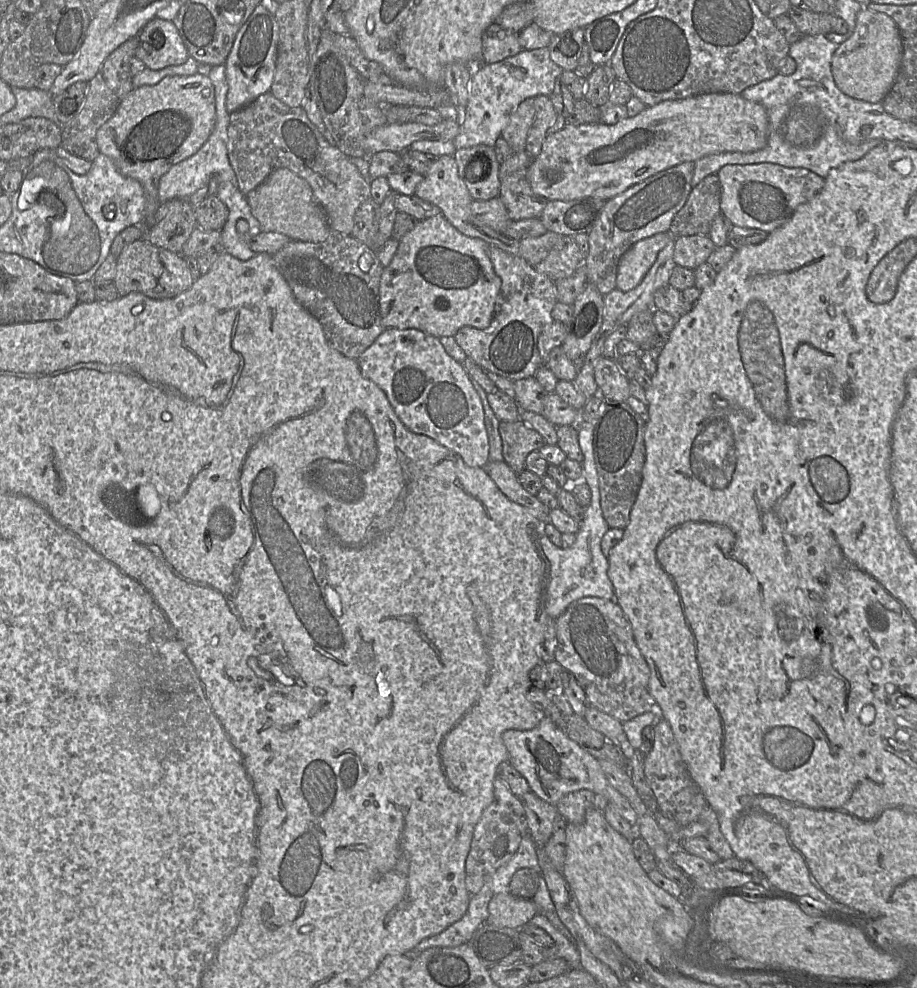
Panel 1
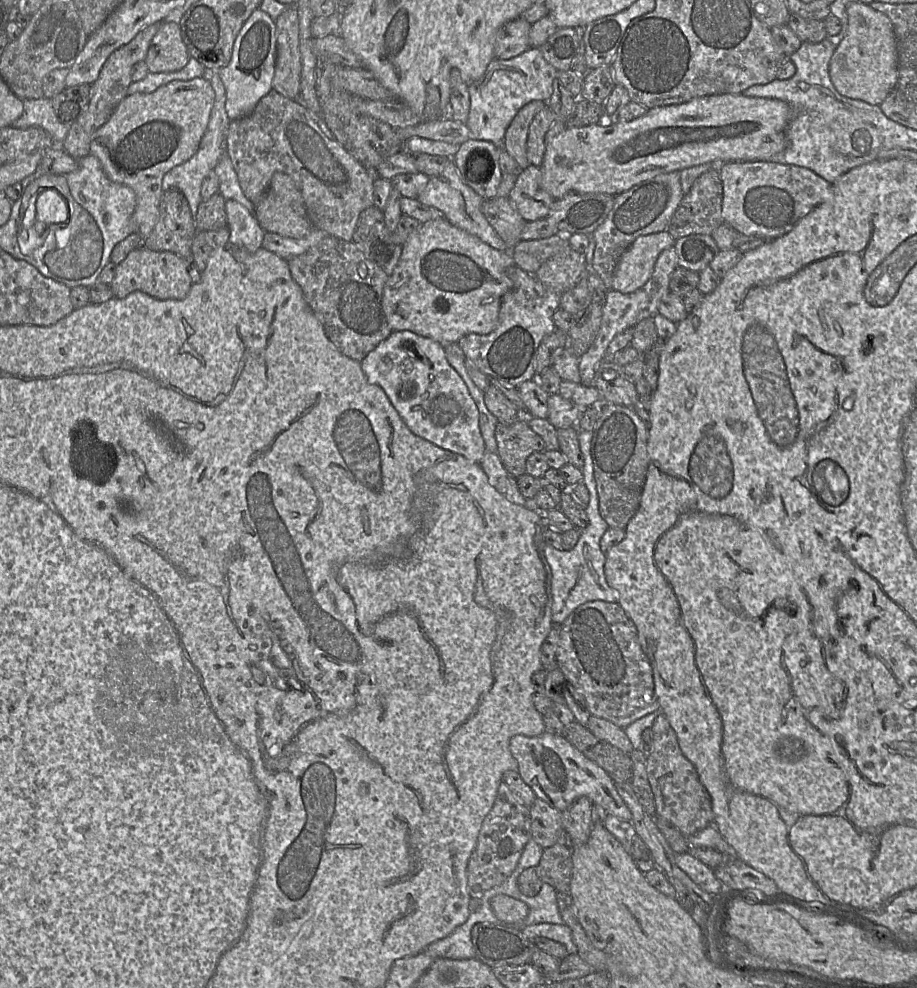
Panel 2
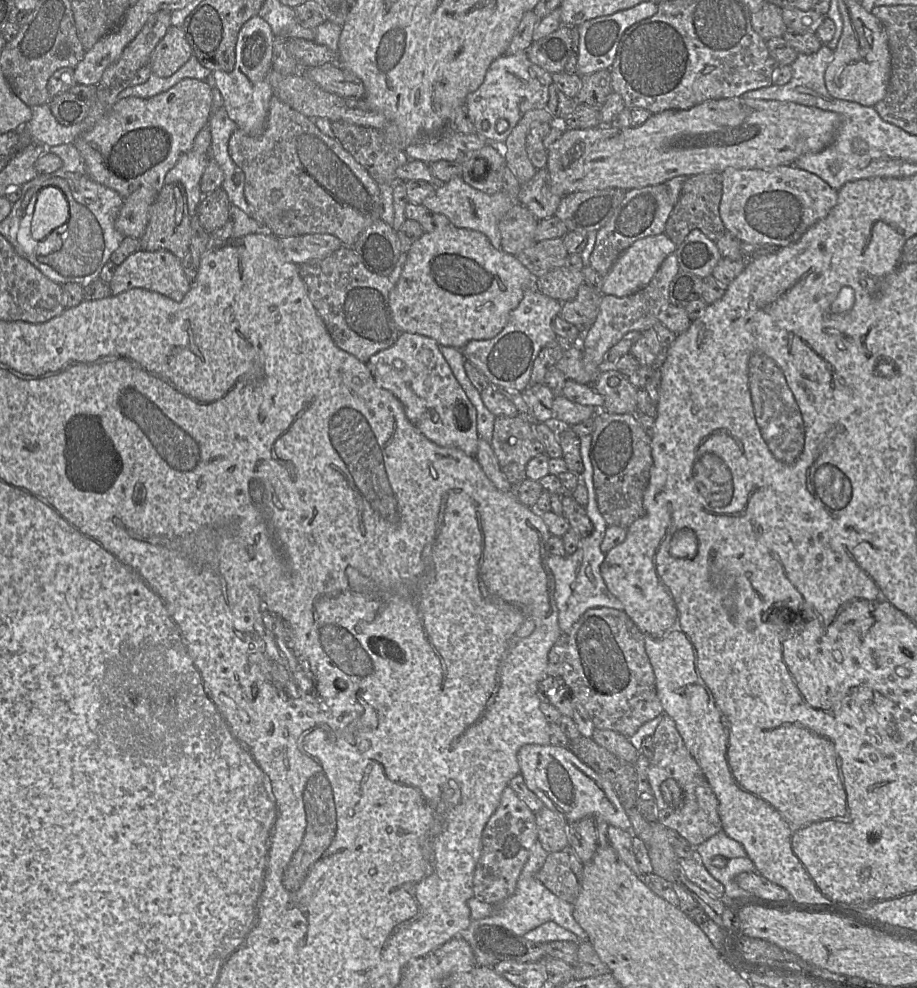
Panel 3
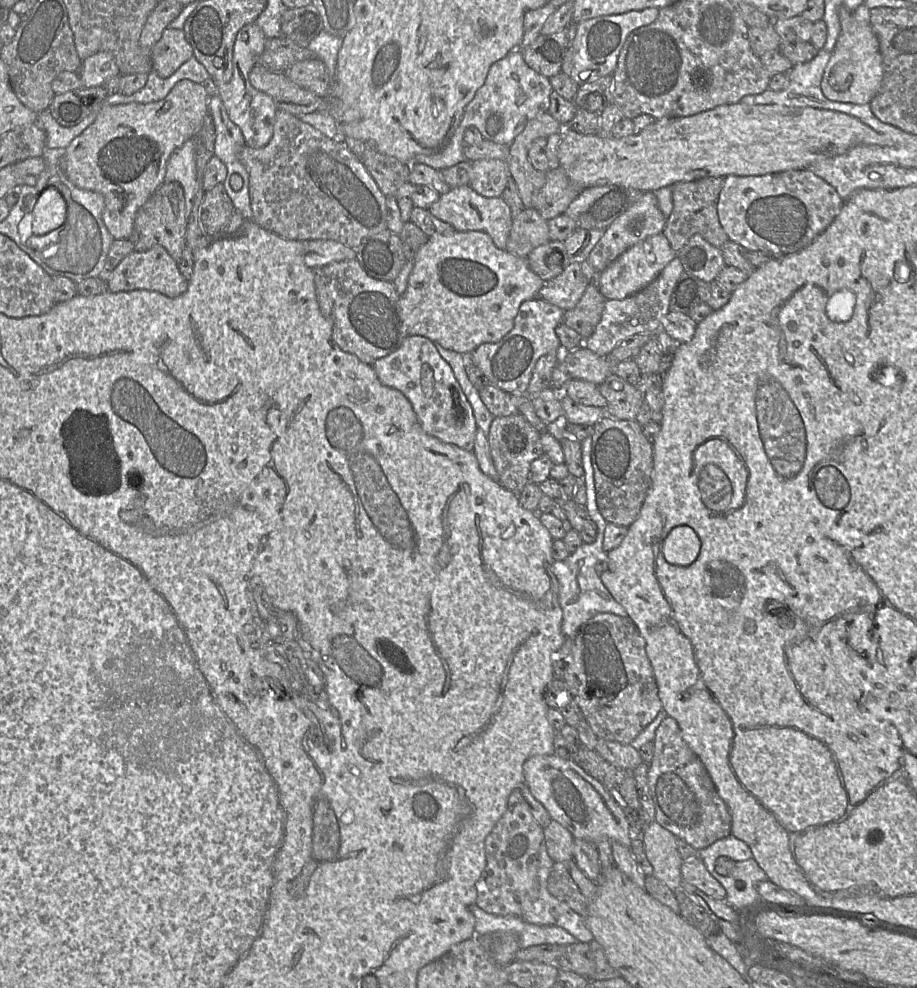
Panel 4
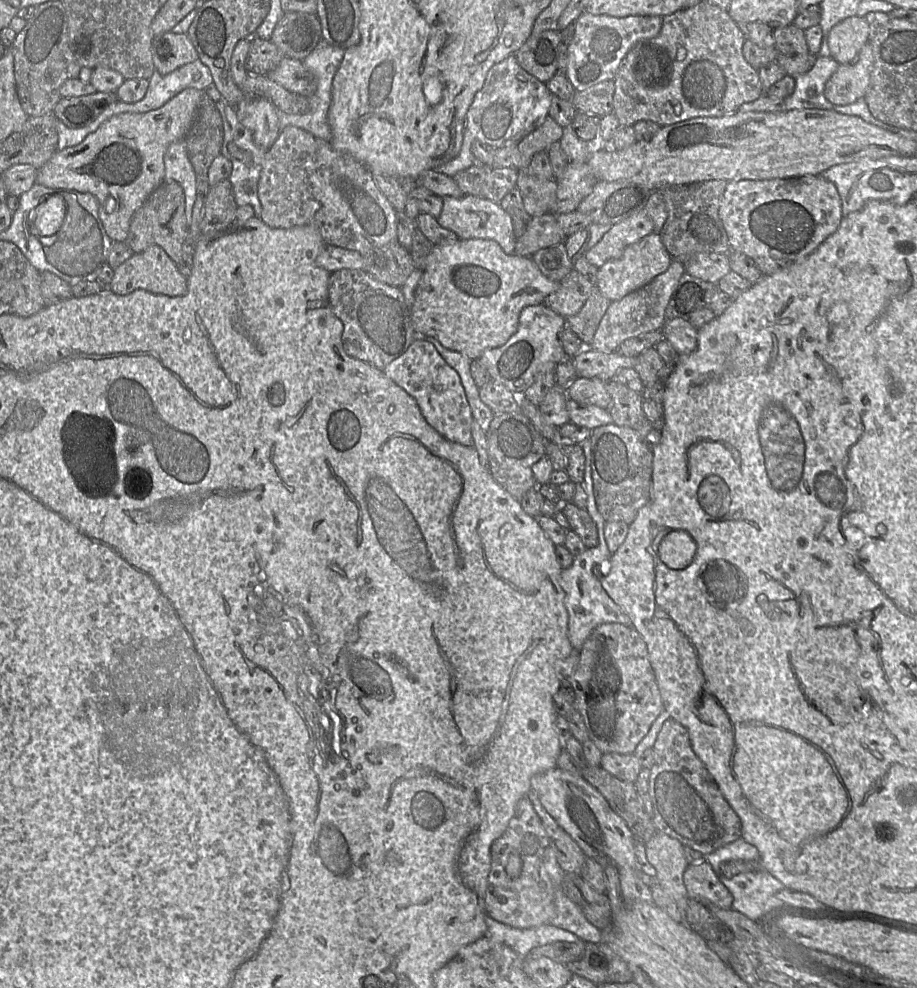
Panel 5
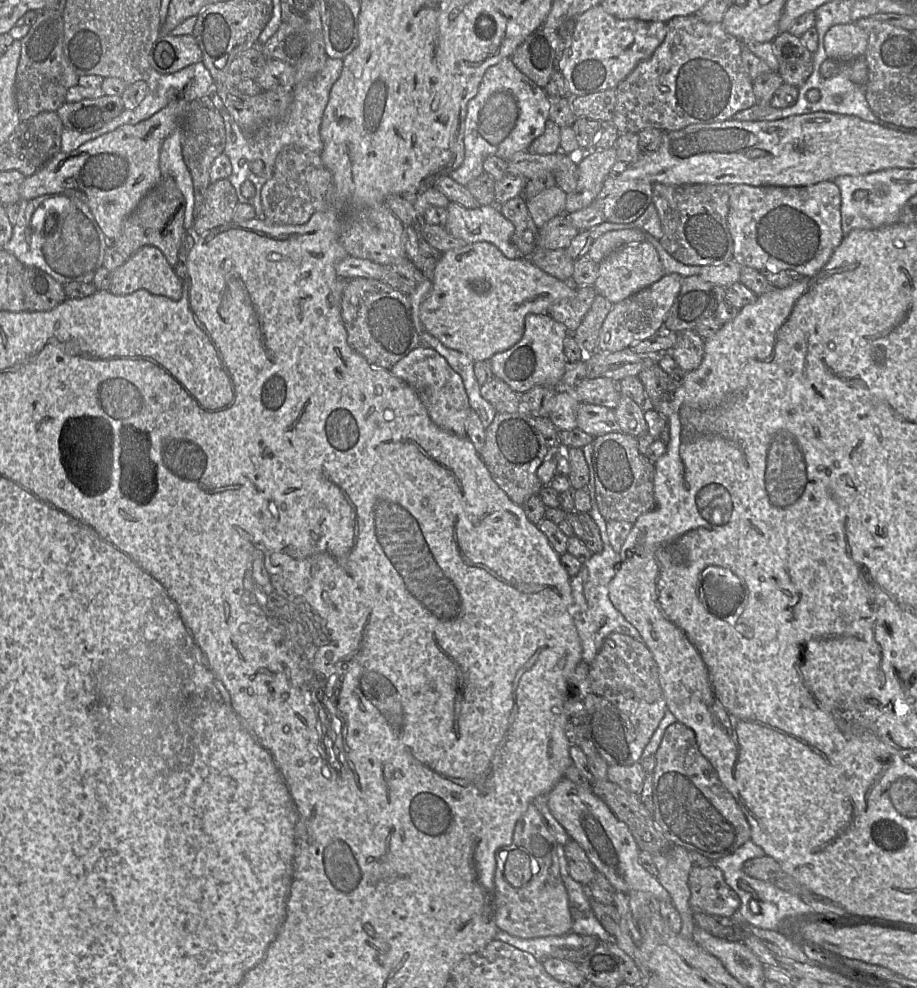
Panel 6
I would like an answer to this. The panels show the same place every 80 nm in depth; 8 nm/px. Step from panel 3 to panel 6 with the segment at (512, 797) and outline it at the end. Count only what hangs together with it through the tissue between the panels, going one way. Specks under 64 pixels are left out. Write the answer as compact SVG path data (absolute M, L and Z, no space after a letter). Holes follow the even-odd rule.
M531 803L515 825L512 843L498 849L495 855L495 917L499 930L523 939L563 936L571 932L572 917L567 890L560 875L557 846L557 840ZM515 849L525 851L531 864L531 879L521 887L512 886L504 877L509 852Z

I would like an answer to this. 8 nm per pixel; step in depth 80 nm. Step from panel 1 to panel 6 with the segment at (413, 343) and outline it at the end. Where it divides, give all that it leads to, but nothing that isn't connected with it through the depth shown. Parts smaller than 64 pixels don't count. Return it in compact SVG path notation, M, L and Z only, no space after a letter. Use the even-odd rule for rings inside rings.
M420 345L405 357L399 360L389 371L408 384L418 395L432 421L441 429L453 433L456 436L466 436L466 421L471 410L469 399L461 376L454 371L447 360L437 351L427 345Z

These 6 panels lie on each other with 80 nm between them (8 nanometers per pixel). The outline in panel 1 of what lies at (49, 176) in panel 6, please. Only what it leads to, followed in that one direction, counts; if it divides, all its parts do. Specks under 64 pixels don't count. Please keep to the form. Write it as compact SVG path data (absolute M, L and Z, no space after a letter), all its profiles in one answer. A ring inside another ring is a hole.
M167 76L155 85L133 89L120 103L115 114L97 131L96 142L101 154L108 156L119 172L136 179L143 187L146 200L144 227L154 223L154 214L160 204L159 182L174 165L194 155L208 140L216 123L214 86L208 76Z

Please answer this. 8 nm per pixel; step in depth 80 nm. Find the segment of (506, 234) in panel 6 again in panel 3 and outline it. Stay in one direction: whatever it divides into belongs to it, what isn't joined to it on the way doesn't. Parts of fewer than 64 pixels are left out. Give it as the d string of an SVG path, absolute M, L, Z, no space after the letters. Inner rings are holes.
M454 177L444 183L443 186L437 188L434 195L424 199L422 205L433 212L444 215L451 224L458 228L471 229L483 233L494 248L502 249L498 224L514 203L503 190L488 195L468 185L463 181L462 177Z

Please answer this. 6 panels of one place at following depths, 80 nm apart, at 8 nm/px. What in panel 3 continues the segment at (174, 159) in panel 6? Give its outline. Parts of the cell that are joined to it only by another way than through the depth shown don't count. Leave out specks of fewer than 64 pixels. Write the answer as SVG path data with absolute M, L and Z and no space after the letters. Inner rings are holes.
M208 125L196 136L193 146L178 159L164 178L165 184L183 185L190 216L197 214L202 200L201 178L210 161L211 131Z

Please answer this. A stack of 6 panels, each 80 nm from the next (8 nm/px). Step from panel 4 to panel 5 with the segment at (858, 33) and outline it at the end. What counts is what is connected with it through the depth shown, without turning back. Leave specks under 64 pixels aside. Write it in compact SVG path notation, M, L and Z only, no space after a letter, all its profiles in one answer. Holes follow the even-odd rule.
M866 43L857 59L850 64L841 64L825 84L824 95L829 102L835 105L848 105L863 98L870 83L871 71L874 65L874 56L871 43Z

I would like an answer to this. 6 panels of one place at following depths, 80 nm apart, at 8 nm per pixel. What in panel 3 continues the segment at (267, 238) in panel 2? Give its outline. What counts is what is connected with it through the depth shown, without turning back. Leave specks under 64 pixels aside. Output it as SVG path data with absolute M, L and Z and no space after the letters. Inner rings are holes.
M329 234L278 237L278 242L286 257L298 265L324 258L344 246L338 238Z

